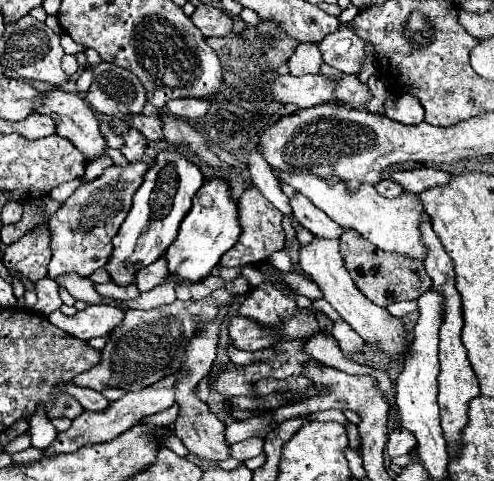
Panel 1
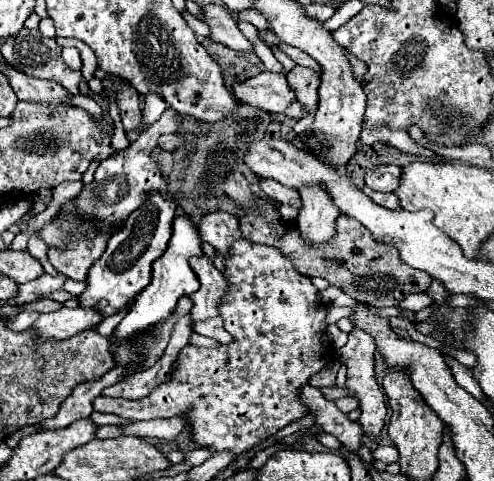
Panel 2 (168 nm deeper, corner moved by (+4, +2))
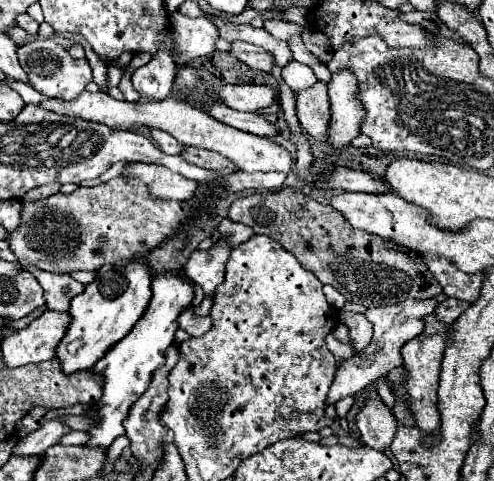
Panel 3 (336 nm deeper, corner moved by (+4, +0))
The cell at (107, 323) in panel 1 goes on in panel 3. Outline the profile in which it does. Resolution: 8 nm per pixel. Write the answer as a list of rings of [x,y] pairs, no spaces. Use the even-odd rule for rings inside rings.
[[[46,310],[40,318],[32,320],[26,328],[2,340],[2,356],[6,366],[24,366],[44,362],[56,356],[56,346],[64,338],[68,324],[68,312]]]

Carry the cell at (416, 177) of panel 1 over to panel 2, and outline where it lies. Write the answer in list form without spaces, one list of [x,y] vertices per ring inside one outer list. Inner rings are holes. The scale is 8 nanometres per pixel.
[[[376,166],[364,174],[364,182],[376,192],[394,192],[394,188],[400,184],[400,168]]]

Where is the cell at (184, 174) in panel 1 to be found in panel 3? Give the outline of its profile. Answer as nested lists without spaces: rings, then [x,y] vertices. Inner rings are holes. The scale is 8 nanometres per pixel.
[[[136,256],[126,266],[104,264],[100,270],[96,270],[96,280],[86,284],[84,292],[72,298],[68,310],[72,322],[64,340],[56,348],[56,356],[60,358],[62,370],[66,374],[92,368],[112,344],[122,340],[124,334],[132,330],[132,326],[138,322],[140,314],[144,314],[150,302],[150,282],[152,276],[148,256]]]

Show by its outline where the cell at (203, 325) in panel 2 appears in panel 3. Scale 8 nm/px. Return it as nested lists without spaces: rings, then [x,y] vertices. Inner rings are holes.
[[[188,308],[188,310],[184,310],[184,314],[180,314],[178,324],[190,336],[202,336],[202,334],[206,334],[210,330],[212,318],[210,316],[192,316],[192,308]]]

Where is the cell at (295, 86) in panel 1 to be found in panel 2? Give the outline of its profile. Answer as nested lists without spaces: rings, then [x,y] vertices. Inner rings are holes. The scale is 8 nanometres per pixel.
[[[262,72],[246,82],[234,84],[232,94],[238,102],[250,104],[266,112],[284,112],[284,108],[296,100],[284,74]]]

